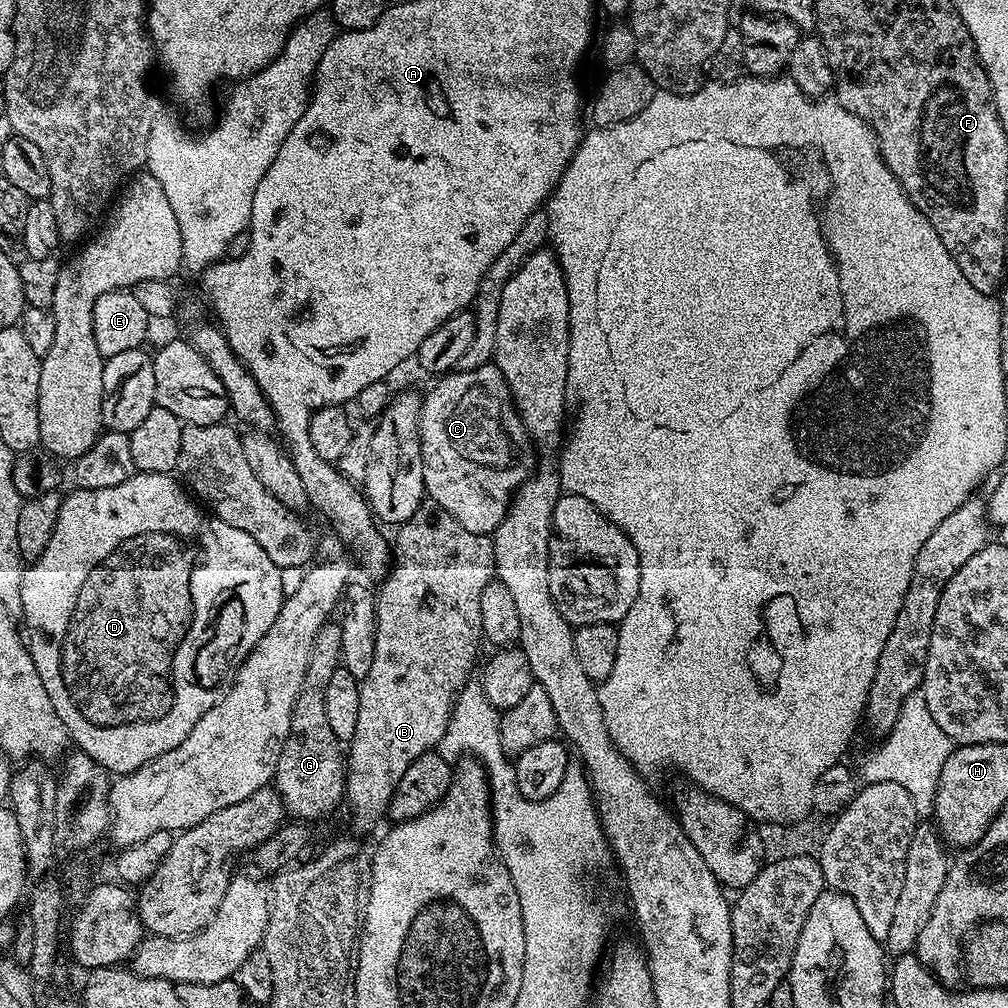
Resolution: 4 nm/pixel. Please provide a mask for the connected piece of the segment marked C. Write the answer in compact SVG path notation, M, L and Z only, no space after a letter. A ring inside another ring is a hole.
M495 363L465 372L453 370L433 384L436 385L428 393L423 393L420 401L422 478L427 499L442 506L450 518L458 518L466 530L479 536L495 533L496 527L508 513L517 488L523 486L536 466L536 460L532 457L534 445L518 414L512 391Z

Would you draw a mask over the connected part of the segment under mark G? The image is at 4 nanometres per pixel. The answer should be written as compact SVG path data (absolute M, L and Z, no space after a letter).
M336 622L323 624L314 638L314 646L310 650L310 662L306 662L306 674L302 678L302 686L298 690L298 698L294 702L294 710L290 718L290 734L282 746L280 761L276 767L274 787L284 803L285 813L300 822L317 822L327 812L335 810L346 796L346 756L342 751L342 741L330 730L330 721L326 718L326 685L334 670L341 668L342 630Z

